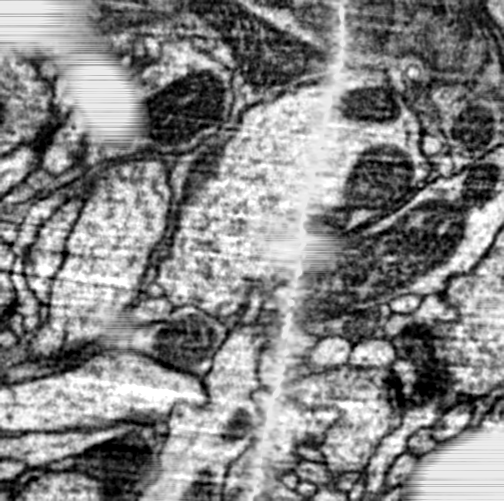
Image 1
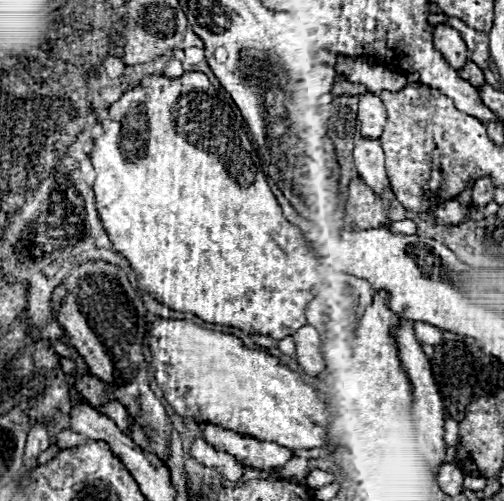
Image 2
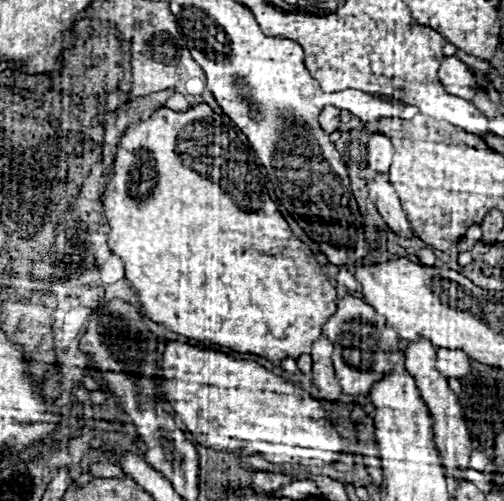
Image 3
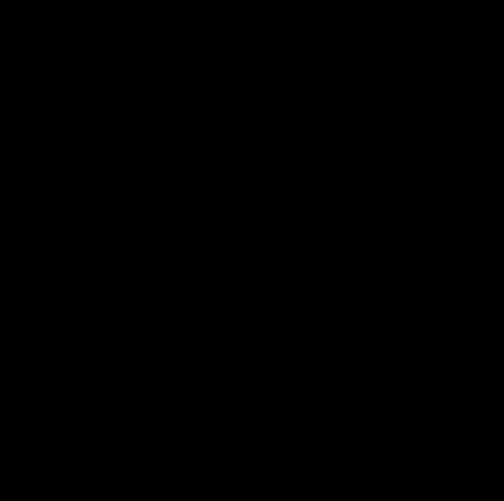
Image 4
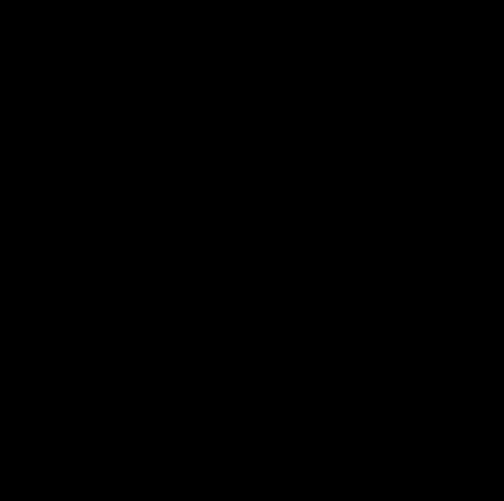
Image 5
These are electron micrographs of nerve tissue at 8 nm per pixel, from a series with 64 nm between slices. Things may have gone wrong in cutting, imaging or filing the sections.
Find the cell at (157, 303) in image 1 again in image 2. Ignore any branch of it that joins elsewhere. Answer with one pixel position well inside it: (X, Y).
(307, 353)

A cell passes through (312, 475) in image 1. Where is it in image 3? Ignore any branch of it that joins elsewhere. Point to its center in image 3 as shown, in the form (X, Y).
(494, 224)

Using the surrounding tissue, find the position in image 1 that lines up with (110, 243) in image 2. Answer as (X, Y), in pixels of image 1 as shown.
(245, 109)

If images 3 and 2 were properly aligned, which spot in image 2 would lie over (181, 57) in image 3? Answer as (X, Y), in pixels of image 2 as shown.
(183, 33)

